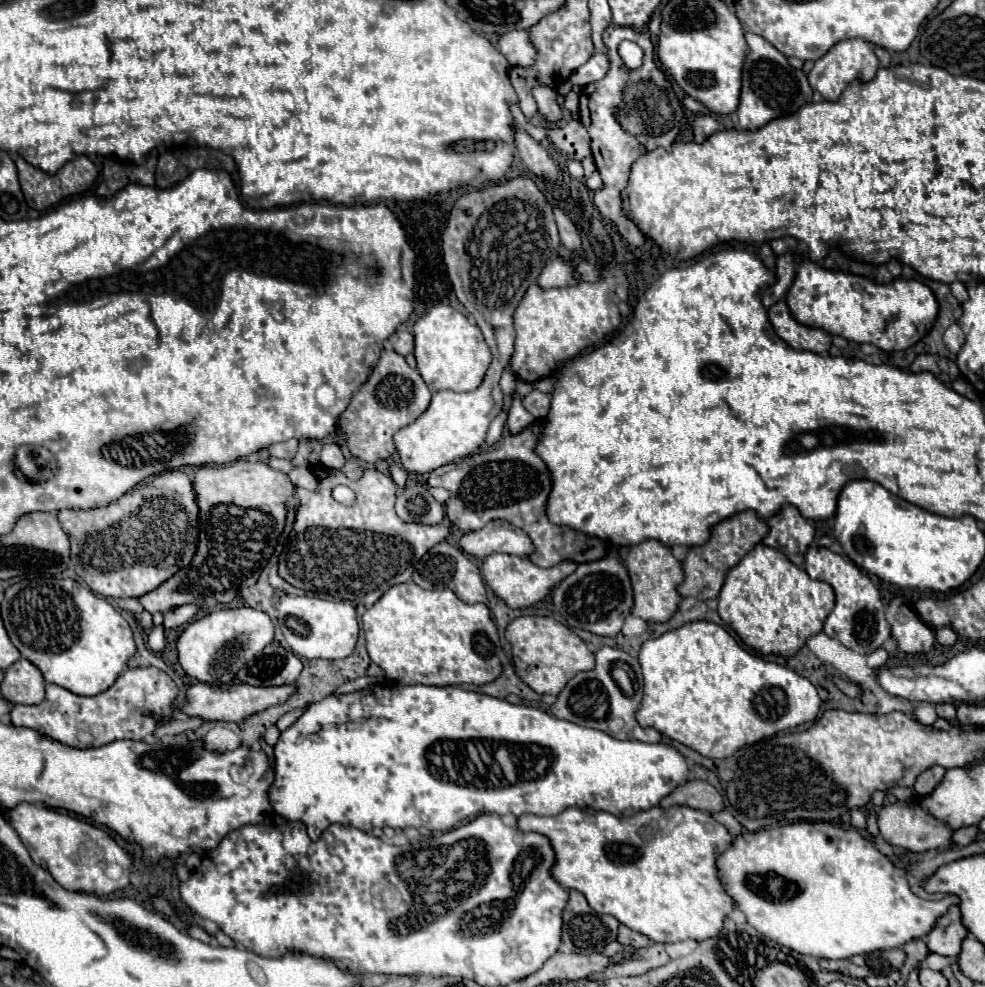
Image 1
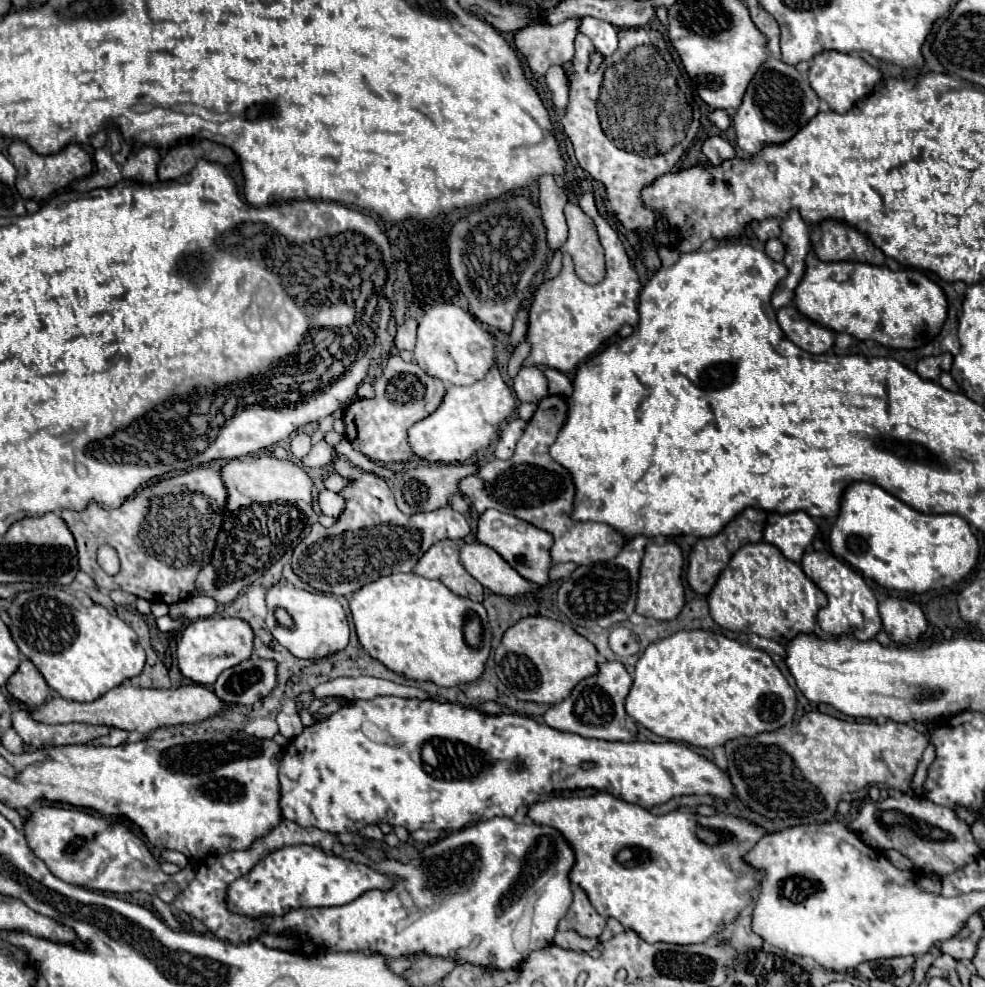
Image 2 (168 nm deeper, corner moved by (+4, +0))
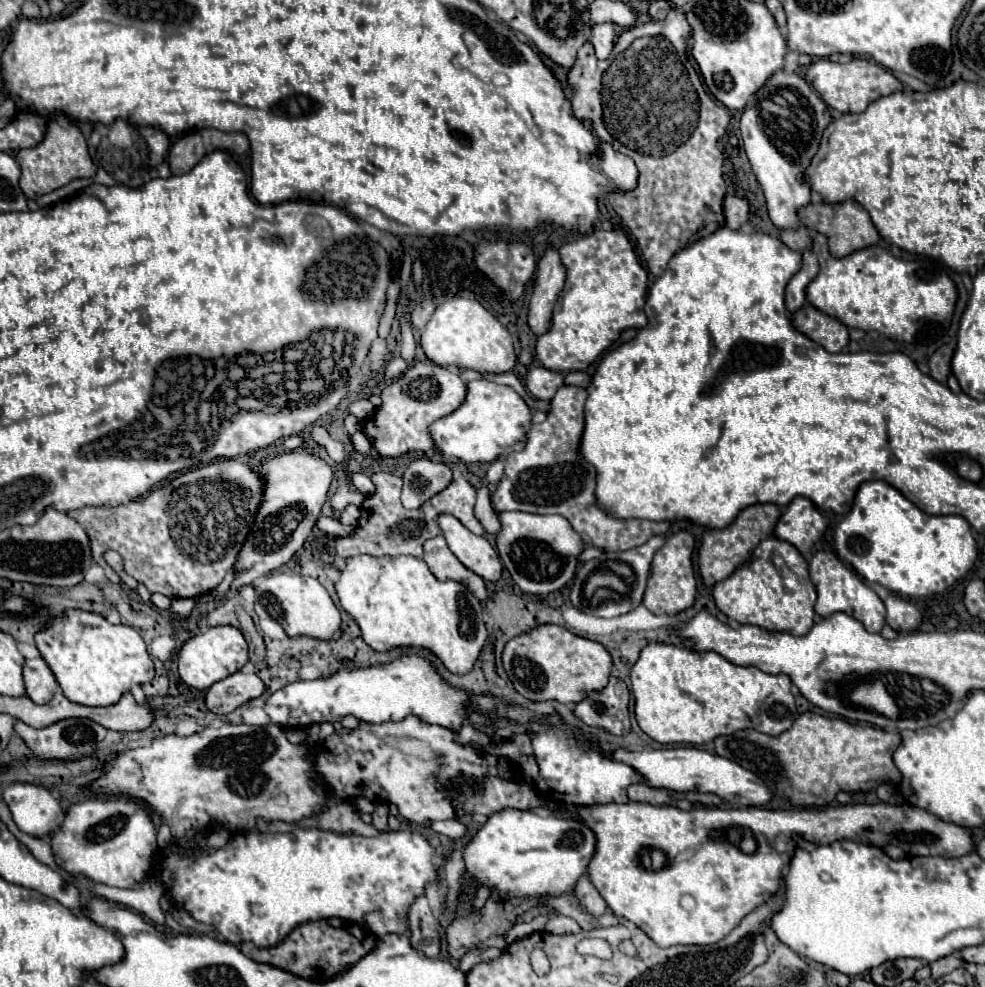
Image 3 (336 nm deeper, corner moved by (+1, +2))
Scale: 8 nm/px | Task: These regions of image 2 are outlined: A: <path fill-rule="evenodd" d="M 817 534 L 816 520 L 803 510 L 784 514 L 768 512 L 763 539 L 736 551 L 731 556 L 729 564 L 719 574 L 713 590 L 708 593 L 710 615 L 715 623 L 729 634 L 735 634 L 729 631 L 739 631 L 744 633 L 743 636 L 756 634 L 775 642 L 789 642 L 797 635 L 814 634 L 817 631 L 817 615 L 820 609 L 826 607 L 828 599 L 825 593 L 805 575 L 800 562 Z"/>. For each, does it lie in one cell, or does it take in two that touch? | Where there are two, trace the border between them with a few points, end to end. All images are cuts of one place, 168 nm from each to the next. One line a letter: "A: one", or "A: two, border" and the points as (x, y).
A: two, border (762, 540), (776, 546), (787, 558), (799, 564)

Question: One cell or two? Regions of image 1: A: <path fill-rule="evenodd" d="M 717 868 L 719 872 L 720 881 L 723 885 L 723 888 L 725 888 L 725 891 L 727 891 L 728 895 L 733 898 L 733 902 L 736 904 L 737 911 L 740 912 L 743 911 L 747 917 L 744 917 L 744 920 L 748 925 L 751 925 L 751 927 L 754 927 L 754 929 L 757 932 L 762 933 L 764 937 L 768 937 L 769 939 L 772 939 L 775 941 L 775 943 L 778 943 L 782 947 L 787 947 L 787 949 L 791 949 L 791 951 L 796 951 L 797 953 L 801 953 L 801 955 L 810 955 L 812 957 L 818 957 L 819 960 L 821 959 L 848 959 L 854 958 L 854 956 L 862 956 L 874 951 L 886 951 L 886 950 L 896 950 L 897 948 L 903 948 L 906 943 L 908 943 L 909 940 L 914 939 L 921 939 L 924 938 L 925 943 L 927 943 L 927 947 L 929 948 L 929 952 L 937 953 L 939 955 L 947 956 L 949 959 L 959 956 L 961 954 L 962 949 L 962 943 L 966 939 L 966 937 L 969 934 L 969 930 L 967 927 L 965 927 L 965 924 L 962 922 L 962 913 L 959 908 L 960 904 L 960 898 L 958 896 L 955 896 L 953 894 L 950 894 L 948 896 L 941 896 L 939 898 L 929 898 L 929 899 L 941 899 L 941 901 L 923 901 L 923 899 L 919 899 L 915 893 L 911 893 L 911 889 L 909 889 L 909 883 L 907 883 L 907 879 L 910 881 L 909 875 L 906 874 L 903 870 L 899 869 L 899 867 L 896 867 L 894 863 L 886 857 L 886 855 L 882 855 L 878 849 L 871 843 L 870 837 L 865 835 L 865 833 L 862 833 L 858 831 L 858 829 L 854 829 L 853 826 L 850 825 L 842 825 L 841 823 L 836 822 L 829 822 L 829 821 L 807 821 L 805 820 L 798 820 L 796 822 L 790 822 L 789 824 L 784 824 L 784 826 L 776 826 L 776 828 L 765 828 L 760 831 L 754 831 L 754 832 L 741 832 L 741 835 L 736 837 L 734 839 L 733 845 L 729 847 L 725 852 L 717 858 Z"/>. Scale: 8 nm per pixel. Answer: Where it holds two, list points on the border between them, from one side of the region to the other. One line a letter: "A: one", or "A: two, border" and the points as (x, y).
A: two, border (957, 906), (952, 905), (923, 937)

